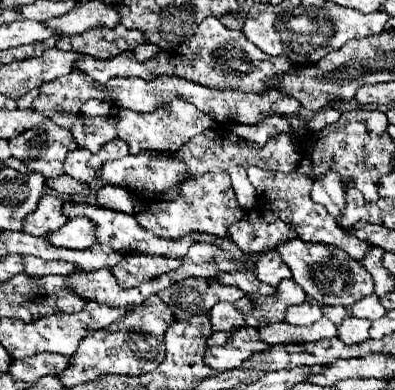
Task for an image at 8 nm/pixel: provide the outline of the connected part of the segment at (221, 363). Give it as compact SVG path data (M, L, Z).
M244 326L230 336L230 346L208 348L204 354L204 362L220 372L238 368L244 360L248 360L256 352L264 352L268 348L266 342L260 340L258 330Z

